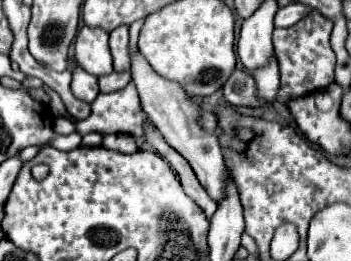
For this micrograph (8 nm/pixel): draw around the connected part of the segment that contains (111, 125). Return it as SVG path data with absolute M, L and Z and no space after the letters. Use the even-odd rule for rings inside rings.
M131 81L119 91L99 93L97 99L91 103L91 115L75 123L75 129L79 135L125 133L141 139L145 137L145 123L147 117L141 109L137 89Z

